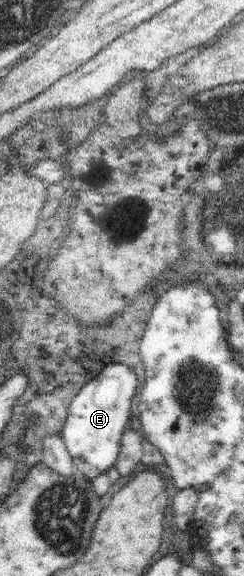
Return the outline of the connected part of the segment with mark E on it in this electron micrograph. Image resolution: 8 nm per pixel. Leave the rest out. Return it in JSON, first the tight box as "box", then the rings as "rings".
{"box":[61,364,137,480],"rings":[[[125,364],[107,366],[97,378],[83,386],[69,406],[61,438],[67,446],[76,473],[87,480],[106,474],[116,465],[121,446],[121,437],[129,427],[131,400],[137,390],[137,373]]]}

